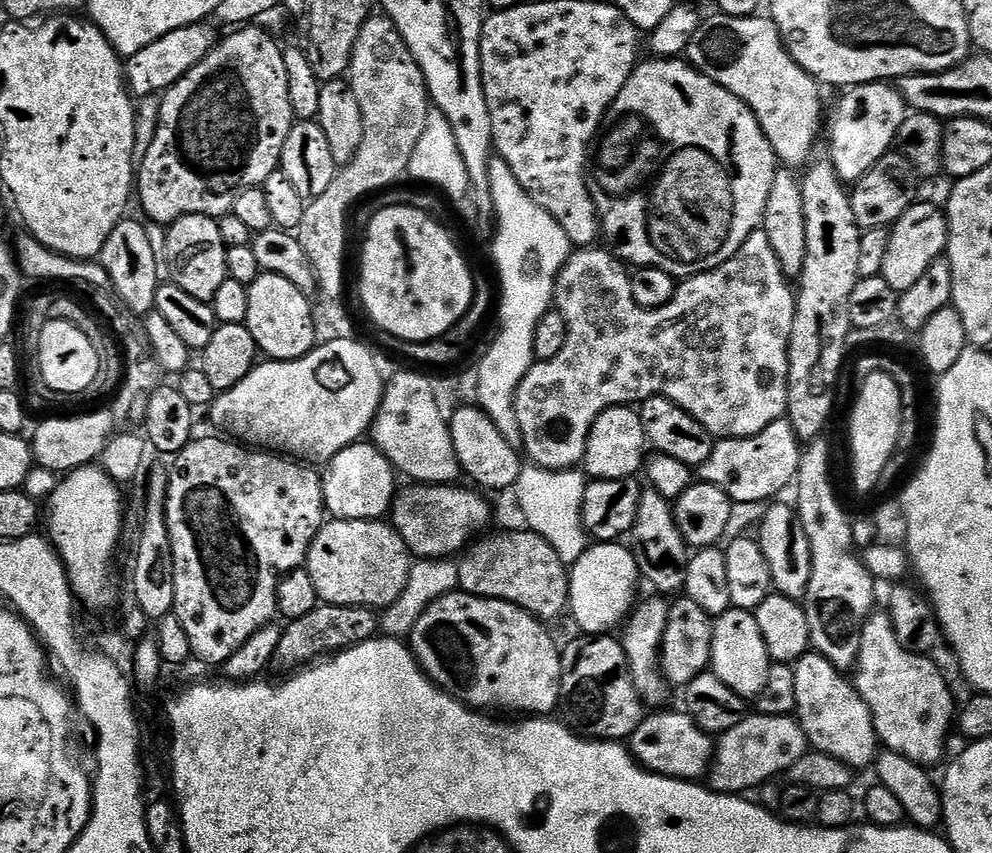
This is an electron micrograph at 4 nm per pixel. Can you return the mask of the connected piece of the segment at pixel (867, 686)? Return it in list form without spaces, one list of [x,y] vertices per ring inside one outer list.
[[[874,614],[864,627],[854,683],[870,710],[879,743],[887,751],[902,754],[926,769],[943,758],[948,731],[954,728],[952,692],[932,658],[910,654],[898,642],[887,614]]]

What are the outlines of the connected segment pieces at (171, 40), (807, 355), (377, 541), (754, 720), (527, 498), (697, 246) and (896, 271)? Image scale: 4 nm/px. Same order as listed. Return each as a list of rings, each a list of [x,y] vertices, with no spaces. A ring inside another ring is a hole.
[[[203,23],[191,24],[182,30],[170,30],[158,42],[150,42],[138,54],[127,57],[126,60],[126,83],[133,97],[152,96],[163,93],[165,90],[172,88],[176,83],[188,73],[198,62],[202,62],[208,57],[209,52],[216,47],[218,43],[217,29],[204,28]]]
[[[824,162],[817,168],[809,167],[808,173],[802,176],[802,197],[805,199],[805,220],[806,220],[806,260],[802,275],[798,278],[798,295],[796,297],[796,314],[794,316],[794,330],[791,334],[790,350],[788,357],[790,358],[790,374],[788,375],[788,410],[786,419],[792,423],[796,431],[796,437],[802,442],[811,442],[819,440],[825,435],[824,427],[828,424],[828,419],[832,416],[832,411],[836,408],[836,383],[840,380],[840,372],[836,369],[836,360],[840,360],[844,356],[844,351],[848,348],[848,335],[854,332],[852,323],[850,322],[850,294],[854,294],[854,286],[861,280],[861,274],[858,270],[858,254],[862,251],[862,242],[860,241],[862,229],[858,222],[855,221],[854,208],[851,206],[851,195],[843,180],[840,179],[838,173],[834,170],[834,166],[830,162]]]
[[[332,518],[314,538],[306,567],[323,603],[383,610],[398,602],[406,590],[413,563],[411,550],[391,523]]]
[[[748,714],[738,726],[725,732],[715,743],[715,755],[706,780],[714,792],[727,796],[748,794],[751,788],[766,783],[771,776],[791,773],[798,758],[805,756],[809,750],[808,739],[795,715]]]
[[[524,466],[514,489],[520,512],[528,523],[525,525],[544,538],[567,566],[576,564],[590,547],[584,526],[584,495],[589,483],[589,477],[580,470],[555,472],[549,468]]]
[[[648,58],[648,61],[637,63],[631,78],[618,94],[610,109],[611,119],[616,119],[612,129],[603,133],[598,147],[594,152],[594,163],[590,168],[590,184],[596,209],[600,211],[600,224],[605,237],[616,243],[615,251],[619,259],[629,265],[641,268],[657,268],[668,272],[674,278],[699,276],[722,266],[750,238],[752,232],[761,227],[764,211],[767,209],[767,199],[770,198],[771,187],[774,186],[778,161],[776,151],[770,146],[766,134],[760,129],[756,115],[749,110],[748,105],[731,92],[714,82],[704,73],[692,67],[680,58]]]
[[[917,202],[902,214],[900,220],[892,224],[886,248],[886,262],[882,275],[898,293],[910,290],[914,282],[928,270],[936,260],[945,255],[948,247],[948,217],[932,204]]]

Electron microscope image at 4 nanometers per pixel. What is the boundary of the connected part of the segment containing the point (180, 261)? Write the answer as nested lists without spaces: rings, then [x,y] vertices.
[[[190,214],[175,220],[167,232],[169,246],[176,248],[172,256],[171,283],[182,286],[186,294],[198,298],[203,304],[211,304],[222,284],[230,278],[227,266],[229,247],[222,238],[219,219],[215,216]]]

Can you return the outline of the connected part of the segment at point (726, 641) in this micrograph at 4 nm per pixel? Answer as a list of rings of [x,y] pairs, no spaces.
[[[729,608],[726,614],[715,617],[712,625],[712,663],[710,672],[738,694],[744,701],[755,701],[766,690],[774,661],[766,650],[766,638],[758,627],[755,611]]]

